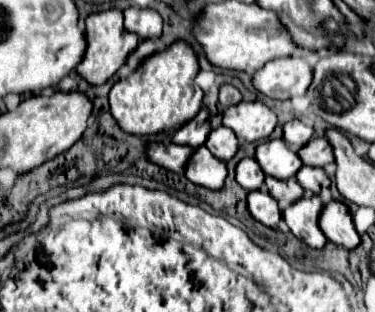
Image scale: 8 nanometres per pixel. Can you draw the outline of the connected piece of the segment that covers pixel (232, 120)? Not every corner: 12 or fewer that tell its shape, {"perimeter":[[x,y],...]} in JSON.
{"perimeter":[[260,100],[222,112],[240,142],[272,134],[276,116]]}

